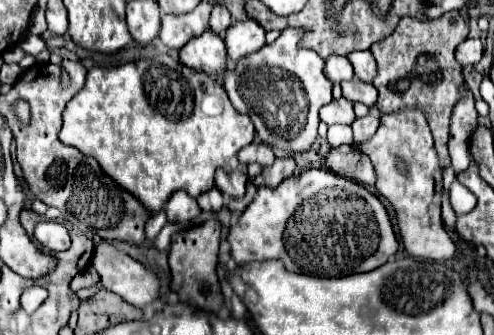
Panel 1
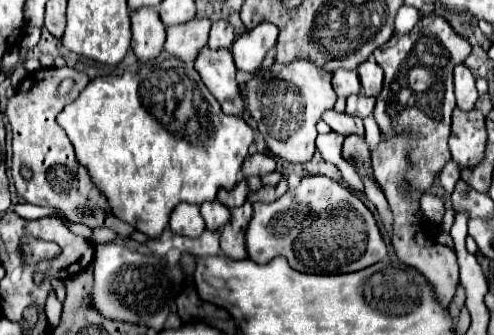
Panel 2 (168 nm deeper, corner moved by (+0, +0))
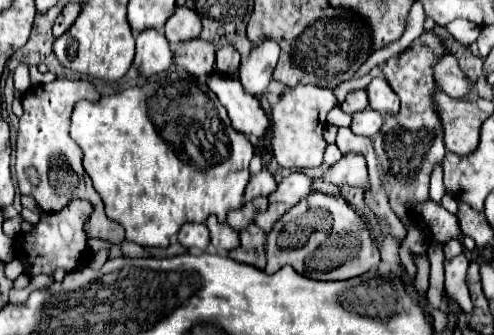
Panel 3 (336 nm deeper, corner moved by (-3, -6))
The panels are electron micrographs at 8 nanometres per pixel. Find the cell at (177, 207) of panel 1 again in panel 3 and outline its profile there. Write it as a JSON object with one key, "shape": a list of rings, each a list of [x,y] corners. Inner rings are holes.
{"shape":[[[184,224],[178,232],[178,242],[184,248],[198,248],[198,250],[206,250],[210,244],[210,234],[206,224]]]}

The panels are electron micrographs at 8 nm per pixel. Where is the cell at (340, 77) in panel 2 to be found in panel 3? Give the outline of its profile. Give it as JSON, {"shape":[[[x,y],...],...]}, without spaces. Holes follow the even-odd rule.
{"shape":[[[364,90],[352,92],[348,94],[348,98],[344,100],[344,104],[340,106],[346,114],[354,114],[354,112],[362,112],[368,108],[368,94]]]}

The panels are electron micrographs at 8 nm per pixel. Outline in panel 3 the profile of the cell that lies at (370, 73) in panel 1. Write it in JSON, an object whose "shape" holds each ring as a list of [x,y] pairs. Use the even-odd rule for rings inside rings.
{"shape":[[[378,76],[370,82],[368,86],[368,98],[370,98],[370,108],[380,112],[380,114],[398,114],[400,100],[386,82],[384,76]]]}

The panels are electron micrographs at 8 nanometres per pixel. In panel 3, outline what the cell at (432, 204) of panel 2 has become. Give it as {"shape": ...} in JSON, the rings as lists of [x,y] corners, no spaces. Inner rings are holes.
{"shape":[[[438,166],[434,172],[432,172],[432,180],[430,180],[430,198],[434,202],[440,204],[440,198],[444,196],[444,184],[442,184],[442,166]]]}

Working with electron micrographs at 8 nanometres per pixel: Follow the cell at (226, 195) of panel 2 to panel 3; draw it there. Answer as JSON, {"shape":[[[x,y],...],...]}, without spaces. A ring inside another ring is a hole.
{"shape":[[[250,202],[250,204],[244,204],[240,210],[234,210],[234,212],[230,212],[228,214],[228,224],[236,230],[236,232],[240,232],[240,230],[244,230],[244,228],[248,228],[252,222],[254,222],[254,216],[258,214],[258,210],[256,210],[256,206]]]}

